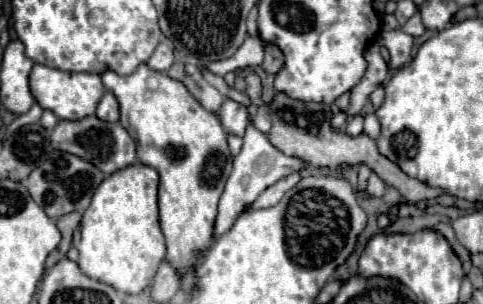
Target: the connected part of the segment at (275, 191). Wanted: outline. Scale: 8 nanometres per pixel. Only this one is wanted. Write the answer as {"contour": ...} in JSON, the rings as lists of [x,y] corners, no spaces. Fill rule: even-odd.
{"contour":[[[292,172],[290,176],[286,176],[286,178],[278,180],[276,184],[272,184],[270,188],[266,188],[266,190],[256,198],[256,202],[252,204],[252,208],[254,208],[254,210],[260,210],[260,208],[276,206],[276,204],[280,202],[280,198],[282,198],[290,188],[294,188],[294,186],[298,184],[298,180],[300,180],[300,178],[302,178],[302,176],[300,176],[300,172]]]}

